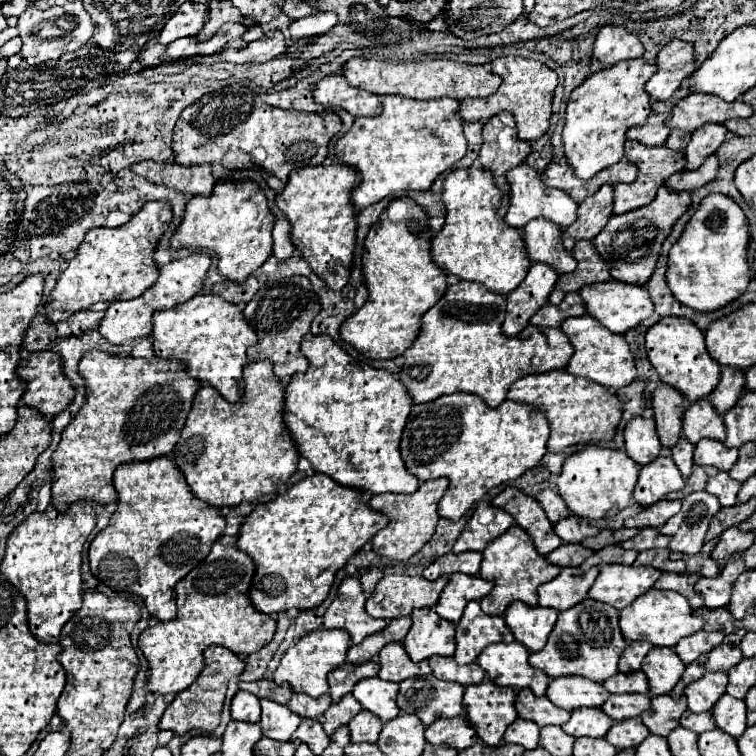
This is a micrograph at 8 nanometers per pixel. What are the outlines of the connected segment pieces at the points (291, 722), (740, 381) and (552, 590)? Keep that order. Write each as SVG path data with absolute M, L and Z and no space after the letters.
M262 699L262 733L274 741L290 741L292 733L298 729L302 717L294 715L286 705L278 705L270 699Z
M722 367L720 383L716 385L716 391L710 393L708 401L716 407L720 415L724 415L738 403L738 399L744 393L744 387L746 387L746 377L742 371L732 371L730 367Z
M566 567L560 575L542 587L538 587L538 597L542 607L552 607L556 611L566 611L586 599L588 589L598 577L598 567L588 569L586 573L580 567Z

